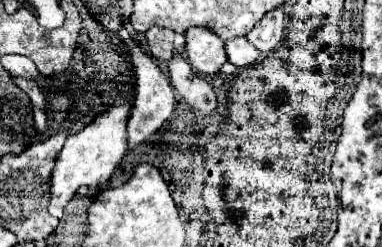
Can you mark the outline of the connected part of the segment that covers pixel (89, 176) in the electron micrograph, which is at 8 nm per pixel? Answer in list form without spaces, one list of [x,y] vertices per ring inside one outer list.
[[[126,93],[120,103],[112,105],[104,115],[100,115],[92,125],[84,127],[80,133],[70,135],[66,139],[66,145],[56,157],[56,167],[50,173],[50,215],[62,219],[64,205],[74,197],[74,191],[78,187],[98,187],[106,183],[114,169],[120,165],[128,145],[126,145],[126,125],[130,117],[130,99],[134,95]]]

